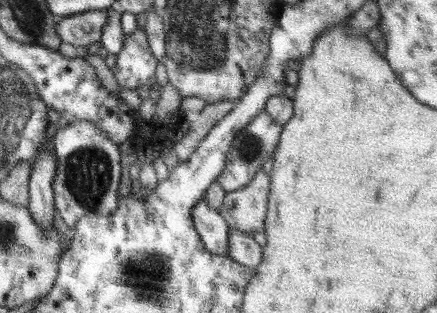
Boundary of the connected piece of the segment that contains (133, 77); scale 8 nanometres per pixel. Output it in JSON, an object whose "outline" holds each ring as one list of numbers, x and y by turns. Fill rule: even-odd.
{"outline":[[135,30,126,36,115,64,112,71,120,90,136,92,140,87,149,90,156,83,158,62,151,53,144,30]]}

